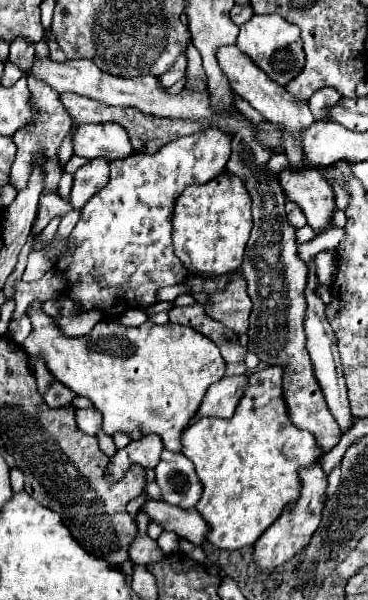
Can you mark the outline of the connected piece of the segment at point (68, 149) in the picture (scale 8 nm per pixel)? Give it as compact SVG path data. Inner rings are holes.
M75 126L71 128L71 134L67 134L67 138L63 140L63 144L59 146L59 160L61 164L65 166L69 162L69 158L73 156L73 146L71 146L71 140L73 140L73 132L75 132Z

